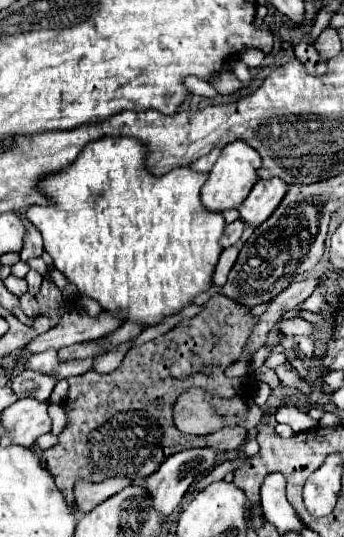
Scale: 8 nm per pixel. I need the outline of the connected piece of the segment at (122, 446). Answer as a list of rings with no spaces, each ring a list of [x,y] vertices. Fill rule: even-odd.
[[[215,293],[203,305],[201,313],[183,319],[169,333],[153,339],[151,347],[149,343],[131,347],[113,373],[97,375],[89,371],[69,377],[69,393],[63,401],[67,425],[59,433],[57,445],[41,453],[43,467],[53,475],[67,503],[73,507],[73,485],[79,477],[91,481],[103,481],[107,477],[143,481],[153,475],[169,455],[183,451],[183,447],[215,447],[219,451],[239,449],[247,439],[243,427],[223,427],[201,437],[185,435],[173,423],[173,405],[177,397],[191,387],[201,387],[221,399],[253,399],[257,385],[235,377],[229,379],[223,375],[223,369],[241,359],[257,321],[259,317],[251,313],[251,307]],[[151,355],[161,355],[153,367]]]

